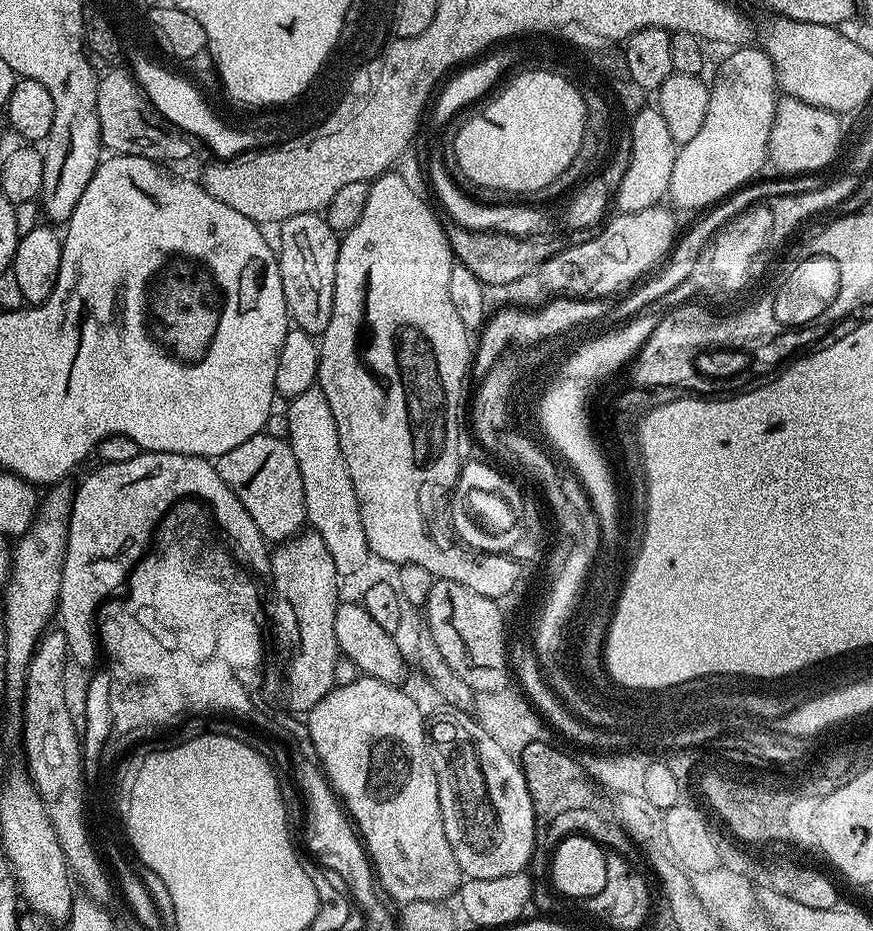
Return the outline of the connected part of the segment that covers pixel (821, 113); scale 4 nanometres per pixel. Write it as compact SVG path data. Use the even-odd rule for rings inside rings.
M781 95L770 130L768 160L780 172L816 172L840 152L841 117L830 109L810 106L793 96Z

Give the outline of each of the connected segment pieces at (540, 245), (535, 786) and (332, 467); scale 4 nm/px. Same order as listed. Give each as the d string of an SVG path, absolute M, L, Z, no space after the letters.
M451 219L444 224L444 233L455 263L470 270L484 286L487 284L503 286L506 283L517 282L518 278L537 271L542 262L551 258L554 251L554 245L544 240L543 235L511 236L508 233L467 229L466 226L459 225Z
M548 740L530 742L518 753L518 763L522 774L526 778L526 790L530 794L530 802L534 810L534 842L536 847L532 849L532 862L530 865L533 873L540 872L549 867L550 854L555 852L556 845L563 842L568 836L589 836L591 840L608 852L617 852L622 858L636 862L641 859L642 852L637 843L626 832L617 816L617 810L611 803L596 796L596 788L584 777L584 768L572 756L567 756L560 748L555 748Z
M319 386L310 390L302 390L302 394L291 397L287 401L288 409L288 444L294 450L294 458L298 458L298 474L302 474L302 494L306 506L306 524L311 531L326 542L326 550L330 550L330 558L334 558L337 577L354 574L370 558L366 530L362 530L362 514L358 506L358 498L354 494L354 482L350 482L350 470L346 470L346 462L342 458L342 446L338 442L338 426L334 426L334 413L330 411L330 402L326 402L326 394L322 394Z

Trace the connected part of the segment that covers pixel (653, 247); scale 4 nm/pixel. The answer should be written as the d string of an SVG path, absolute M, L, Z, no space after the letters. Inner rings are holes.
M658 203L646 210L620 212L597 236L579 241L578 252L584 252L582 270L590 272L592 268L594 286L598 286L596 290L603 298L612 298L619 288L624 288L627 284L635 285L640 280L639 276L647 277L657 267L655 264L660 259L663 261L673 251L674 241L678 236L675 216L677 213L671 207L664 207L663 203Z

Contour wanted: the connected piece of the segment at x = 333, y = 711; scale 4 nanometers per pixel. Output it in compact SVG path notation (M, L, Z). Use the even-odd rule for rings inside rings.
M363 674L350 682L350 686L333 687L306 714L308 740L316 747L315 759L358 829L379 887L400 900L401 905L419 900L447 901L447 896L451 892L453 895L462 883L462 873L442 822L424 715L403 687Z

